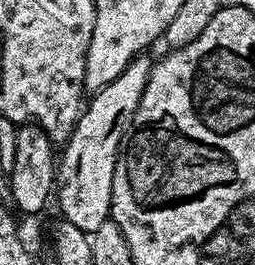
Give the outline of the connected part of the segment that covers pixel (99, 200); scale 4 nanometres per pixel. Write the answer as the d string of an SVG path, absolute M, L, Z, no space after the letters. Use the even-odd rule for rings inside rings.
M147 55L134 57L104 89L94 90L95 97L83 105L71 137L62 146L57 157L55 171L54 200L59 200L62 220L81 227L88 235L97 231L101 223L111 216L111 196L113 195L113 171L117 167L119 150L125 140L125 127L135 120L135 112L141 103L145 83L149 83L152 58ZM124 125L124 129L123 129Z

